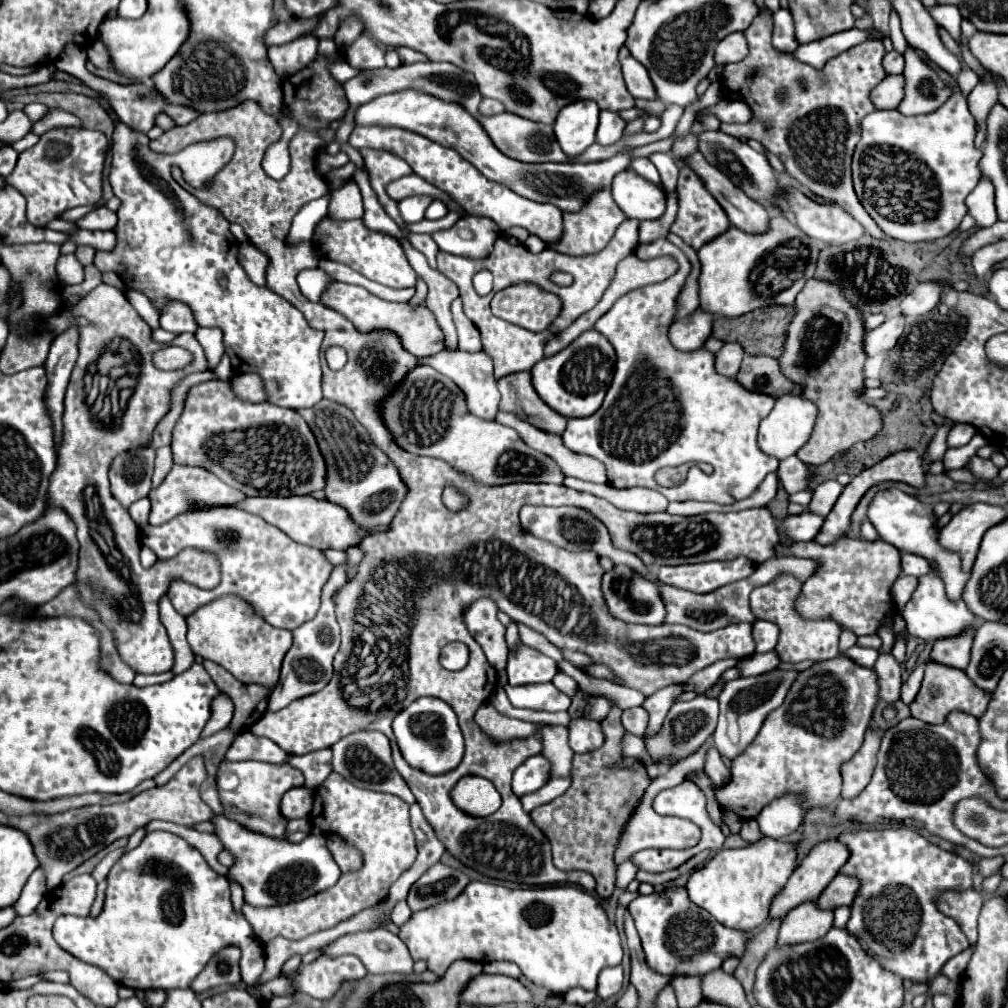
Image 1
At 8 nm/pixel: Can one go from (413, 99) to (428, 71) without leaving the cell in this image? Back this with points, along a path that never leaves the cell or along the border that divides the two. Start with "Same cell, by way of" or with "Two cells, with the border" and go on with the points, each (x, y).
Two cells, with the border (359, 106), (383, 94), (413, 89), (448, 101), (458, 102), (469, 112)

